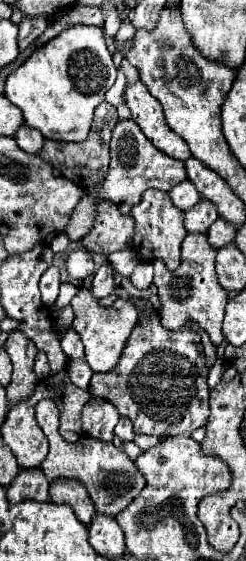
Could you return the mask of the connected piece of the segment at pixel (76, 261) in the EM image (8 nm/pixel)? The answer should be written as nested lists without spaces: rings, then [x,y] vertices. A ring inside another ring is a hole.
[[[73,250],[65,256],[65,262],[67,262],[67,272],[73,276],[73,278],[79,278],[79,280],[85,280],[87,276],[91,276],[95,272],[95,262],[93,262],[93,256],[91,252],[87,250]]]

